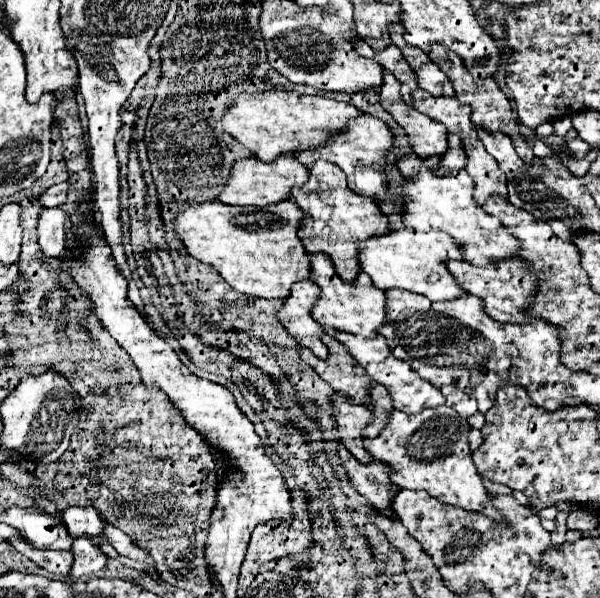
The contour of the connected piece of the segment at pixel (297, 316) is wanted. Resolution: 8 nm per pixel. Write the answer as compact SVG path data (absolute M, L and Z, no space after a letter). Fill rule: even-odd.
M311 279L295 283L295 287L291 287L291 299L285 299L283 309L279 311L279 321L301 347L311 349L319 359L327 359L329 351L321 341L321 335L325 331L311 315L313 305L319 301L319 297L321 287Z

